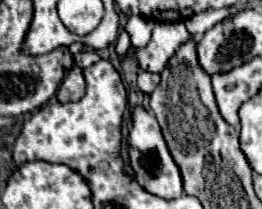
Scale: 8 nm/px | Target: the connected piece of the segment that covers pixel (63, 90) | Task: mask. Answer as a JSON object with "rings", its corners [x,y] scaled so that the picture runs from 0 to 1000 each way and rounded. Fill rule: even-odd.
{"rings":[[[282,321],[260,368],[244,378],[244,397],[229,407],[221,435],[221,483],[298,483],[321,464],[321,368],[313,368],[313,330]]]}

